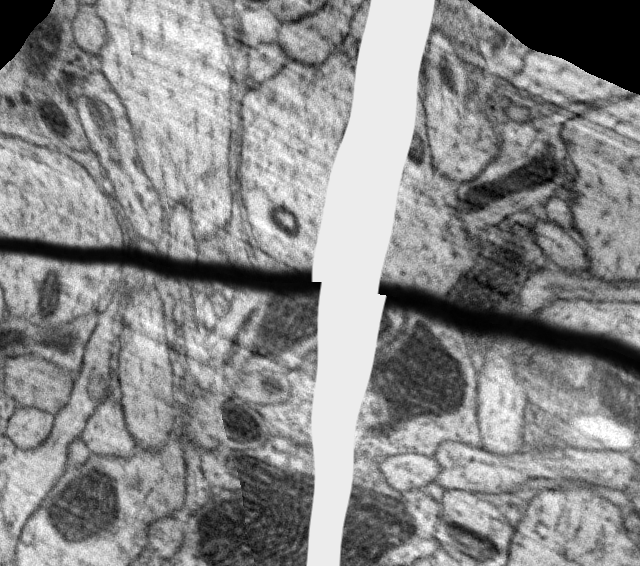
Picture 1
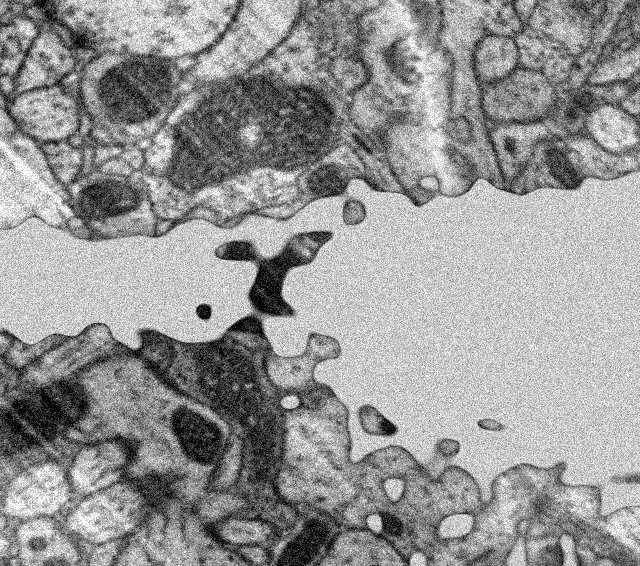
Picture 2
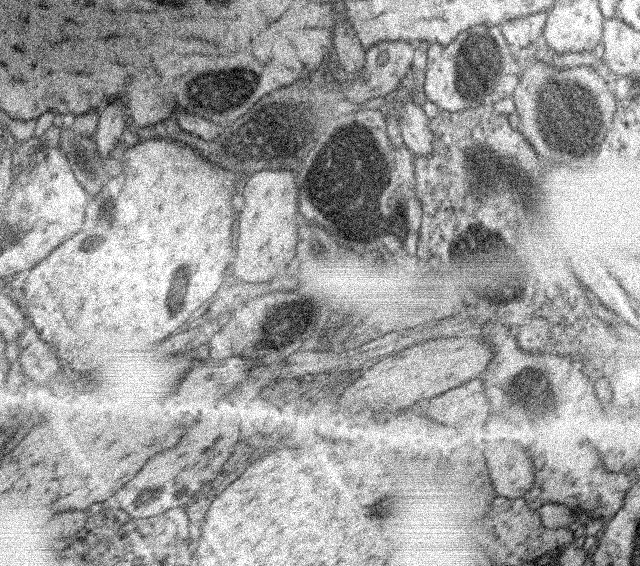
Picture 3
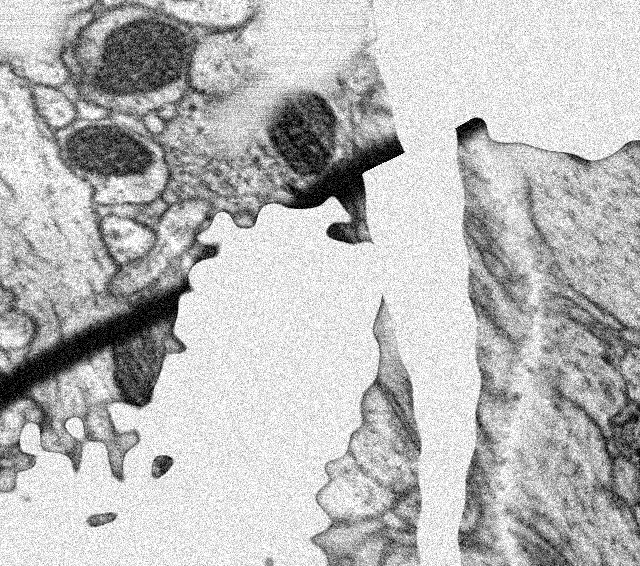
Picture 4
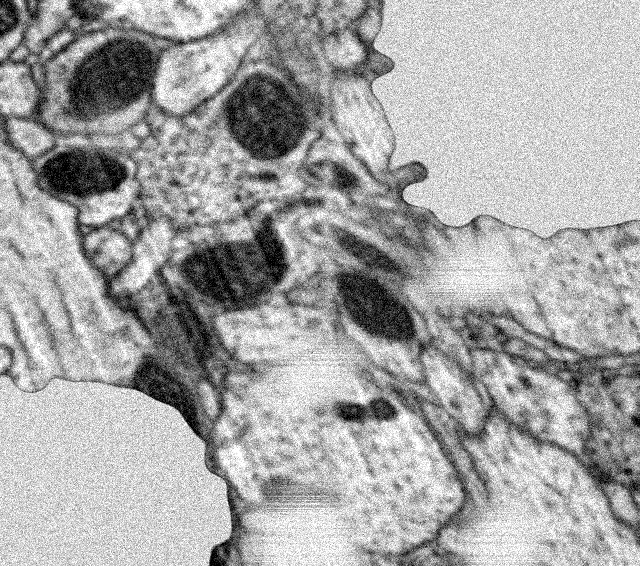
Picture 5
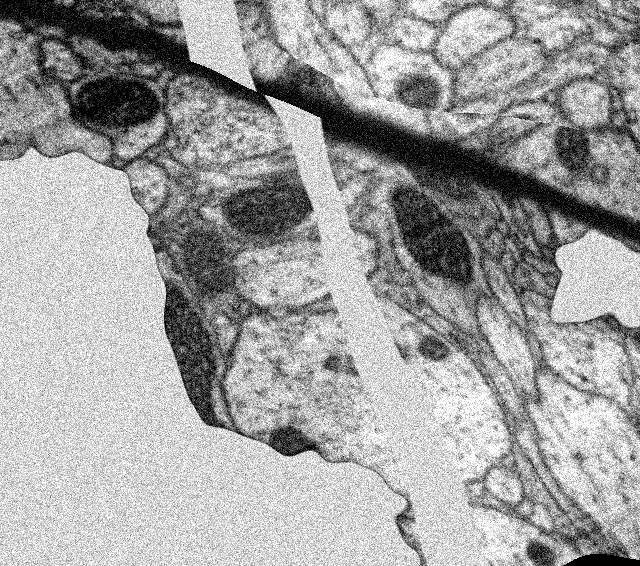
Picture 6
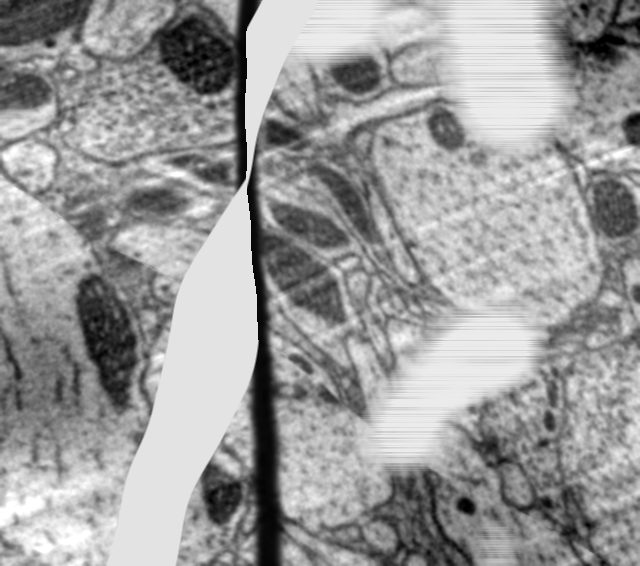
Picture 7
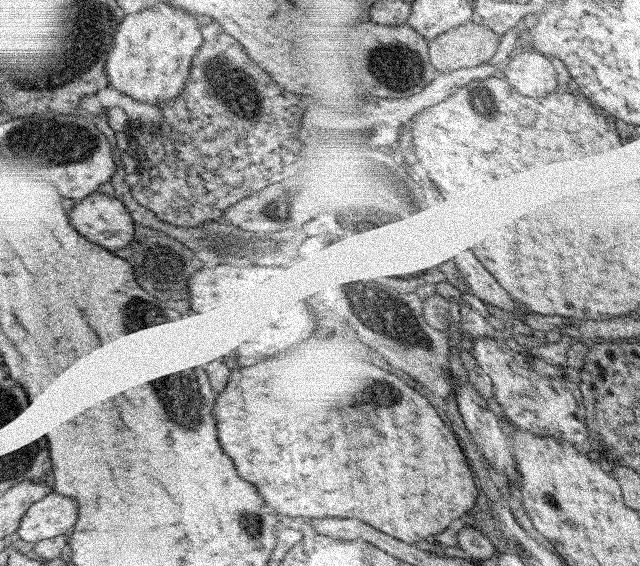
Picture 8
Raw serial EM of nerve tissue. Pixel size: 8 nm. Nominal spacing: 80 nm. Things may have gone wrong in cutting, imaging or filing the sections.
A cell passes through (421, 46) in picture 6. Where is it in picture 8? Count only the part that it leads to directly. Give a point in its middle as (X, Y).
(389, 10)

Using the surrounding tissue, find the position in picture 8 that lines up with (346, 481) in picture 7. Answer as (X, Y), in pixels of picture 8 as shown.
(434, 489)

